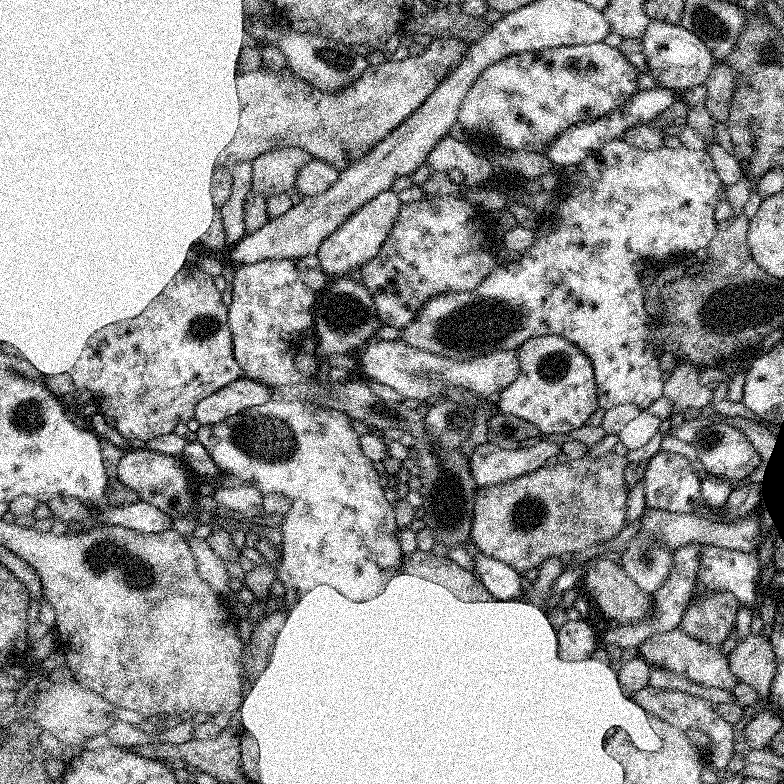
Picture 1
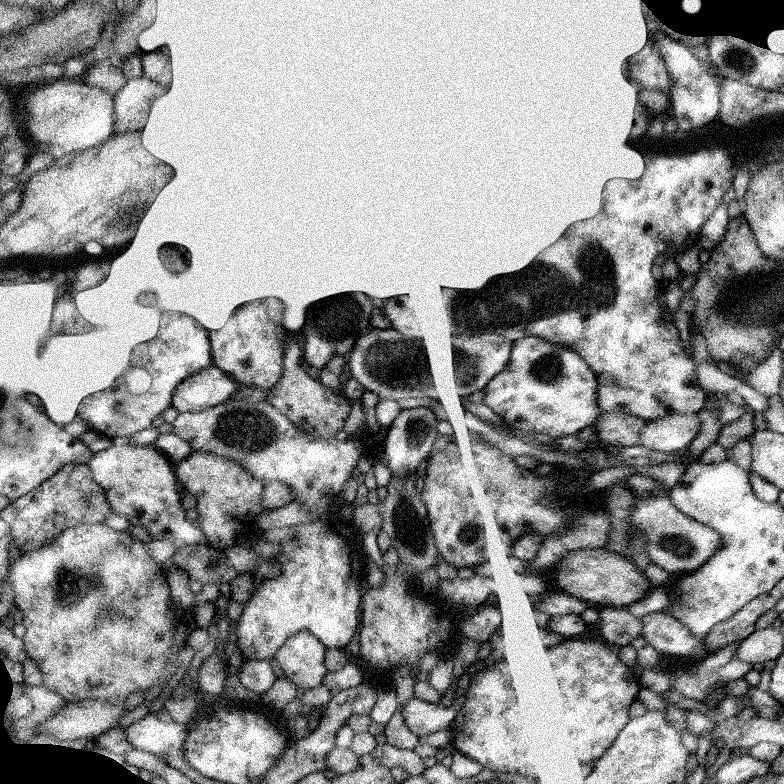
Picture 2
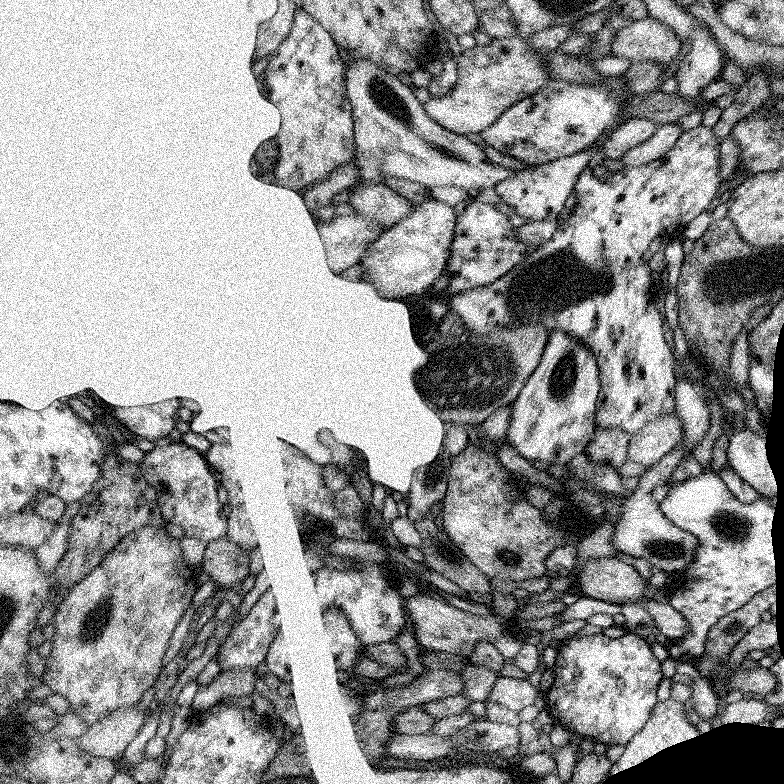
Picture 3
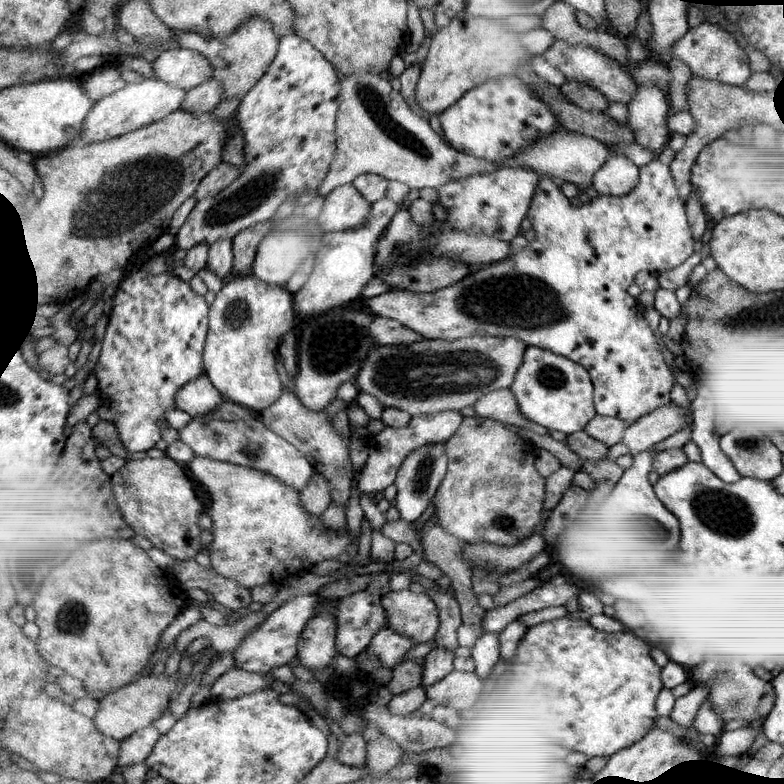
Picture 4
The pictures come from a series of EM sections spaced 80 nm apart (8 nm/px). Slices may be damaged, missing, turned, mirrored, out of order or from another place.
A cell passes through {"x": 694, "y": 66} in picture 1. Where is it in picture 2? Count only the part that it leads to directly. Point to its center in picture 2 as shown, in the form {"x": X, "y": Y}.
{"x": 695, "y": 99}

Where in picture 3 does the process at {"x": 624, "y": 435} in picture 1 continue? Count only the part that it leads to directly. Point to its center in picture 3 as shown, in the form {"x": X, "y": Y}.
{"x": 650, "y": 446}

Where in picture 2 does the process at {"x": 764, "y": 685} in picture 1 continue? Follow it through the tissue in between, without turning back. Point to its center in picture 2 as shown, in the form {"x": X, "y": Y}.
{"x": 764, "y": 645}

